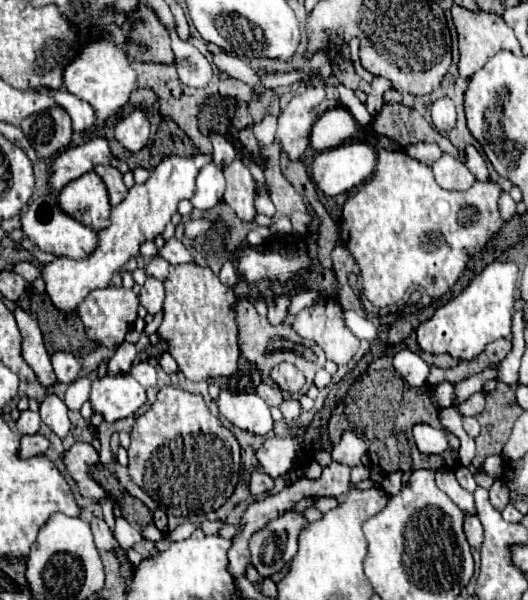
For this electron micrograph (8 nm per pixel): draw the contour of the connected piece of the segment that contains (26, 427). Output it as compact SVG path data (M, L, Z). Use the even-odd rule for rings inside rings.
M24 410L16 420L16 428L20 434L36 434L38 426L40 426L40 416L38 412L32 412L32 410Z

